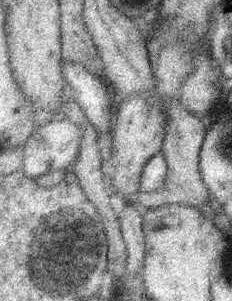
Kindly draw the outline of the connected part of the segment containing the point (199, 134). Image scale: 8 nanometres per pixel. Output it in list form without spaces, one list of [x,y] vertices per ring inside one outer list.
[[[163,98],[163,103],[169,110],[168,120],[170,120],[167,139],[163,148],[169,160],[170,174],[166,186],[162,190],[152,194],[140,192],[134,200],[146,210],[152,210],[153,207],[162,206],[164,203],[192,207],[201,206],[202,208],[204,205],[210,204],[210,196],[213,196],[201,167],[202,151],[207,139],[209,124],[204,124],[202,116],[194,114],[178,98]]]

